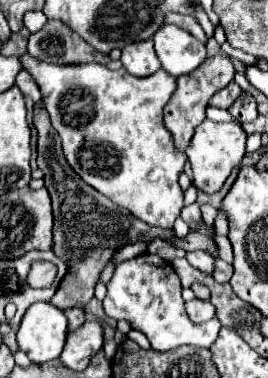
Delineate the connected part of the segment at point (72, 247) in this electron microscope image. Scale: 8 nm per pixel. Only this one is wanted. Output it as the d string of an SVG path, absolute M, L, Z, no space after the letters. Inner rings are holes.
M43 103L35 105L33 123L39 131L37 165L45 173L43 177L45 187L49 189L49 195L53 201L53 219L55 219L53 253L57 253L57 257L61 257L69 265L69 275L61 279L61 285L53 295L51 303L59 309L85 307L93 297L93 287L99 281L99 273L103 271L109 257L113 257L113 253L121 249L121 245L129 241L151 243L155 237L169 239L173 237L173 229L159 229L159 227L145 225L141 219L133 217L127 209L121 209L117 203L109 201L109 197L101 195L91 185L87 185L65 161L59 135L53 129L49 115L43 109Z

